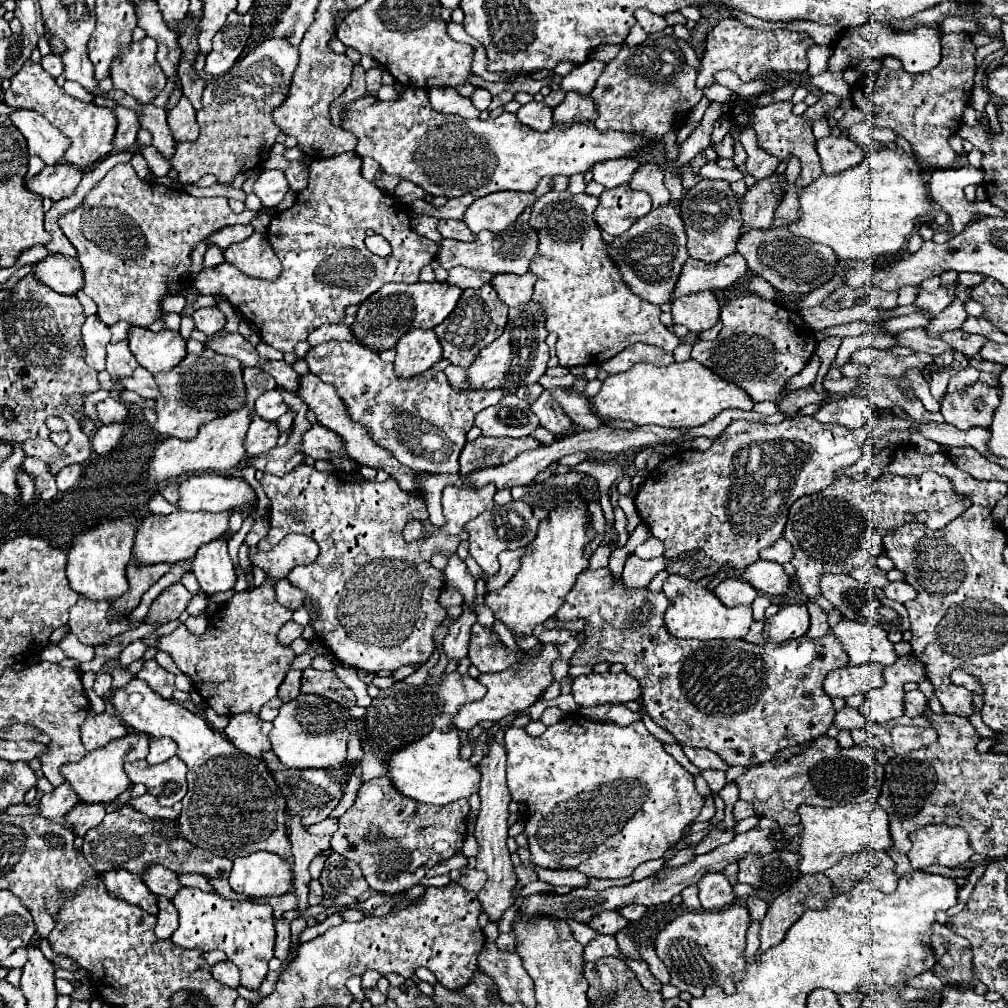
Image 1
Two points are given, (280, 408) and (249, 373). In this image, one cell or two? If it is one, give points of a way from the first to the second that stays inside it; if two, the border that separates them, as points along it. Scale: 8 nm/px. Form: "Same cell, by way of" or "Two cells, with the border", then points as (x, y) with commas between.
Two cells, with the border (257, 415), (255, 401), (265, 391), (278, 388)

